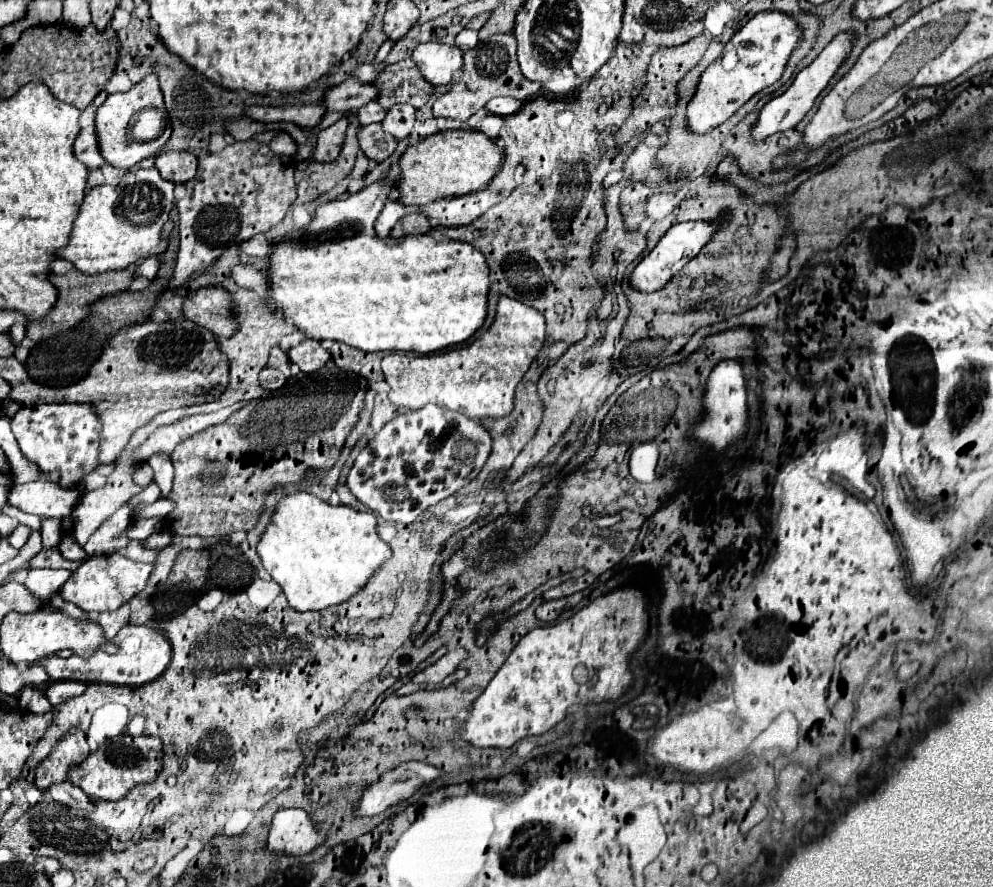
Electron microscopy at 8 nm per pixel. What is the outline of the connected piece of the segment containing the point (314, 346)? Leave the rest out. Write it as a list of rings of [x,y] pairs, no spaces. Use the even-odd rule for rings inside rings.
[[[308,339],[308,341],[302,341],[300,345],[292,347],[288,351],[288,357],[292,363],[296,363],[300,367],[300,371],[304,373],[310,373],[310,371],[316,371],[320,367],[324,367],[328,361],[330,361],[330,353],[314,339]]]

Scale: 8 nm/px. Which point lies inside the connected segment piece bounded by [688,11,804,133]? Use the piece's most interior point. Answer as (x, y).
(756, 57)

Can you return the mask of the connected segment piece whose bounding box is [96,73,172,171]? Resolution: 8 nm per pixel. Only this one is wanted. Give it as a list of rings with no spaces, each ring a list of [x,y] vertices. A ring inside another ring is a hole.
[[[150,73],[146,75],[140,83],[136,83],[130,91],[126,93],[114,93],[108,95],[106,101],[102,103],[102,107],[96,113],[96,131],[100,137],[100,151],[102,157],[116,169],[122,171],[130,171],[138,161],[154,155],[156,151],[160,151],[166,141],[170,139],[172,127],[158,127],[158,131],[146,131],[152,127],[144,127],[142,131],[134,131],[136,123],[134,117],[146,109],[156,109],[158,113],[164,111],[164,101],[162,101],[162,91],[160,91],[160,83],[158,83],[158,75]]]

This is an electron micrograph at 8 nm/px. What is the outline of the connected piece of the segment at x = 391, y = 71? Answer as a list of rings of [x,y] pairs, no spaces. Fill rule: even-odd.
[[[412,59],[388,65],[384,73],[374,81],[374,85],[378,85],[380,89],[378,103],[384,109],[390,109],[398,103],[408,103],[414,109],[420,109],[426,105],[426,101],[434,95],[436,89],[422,77]]]

